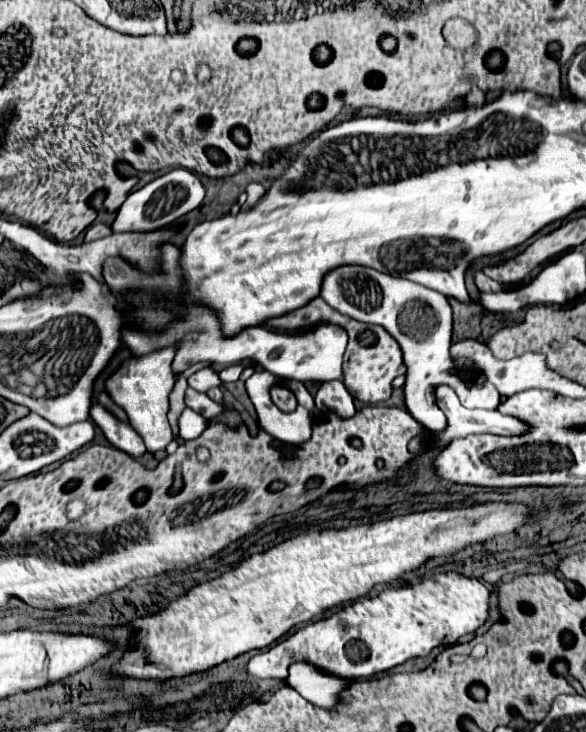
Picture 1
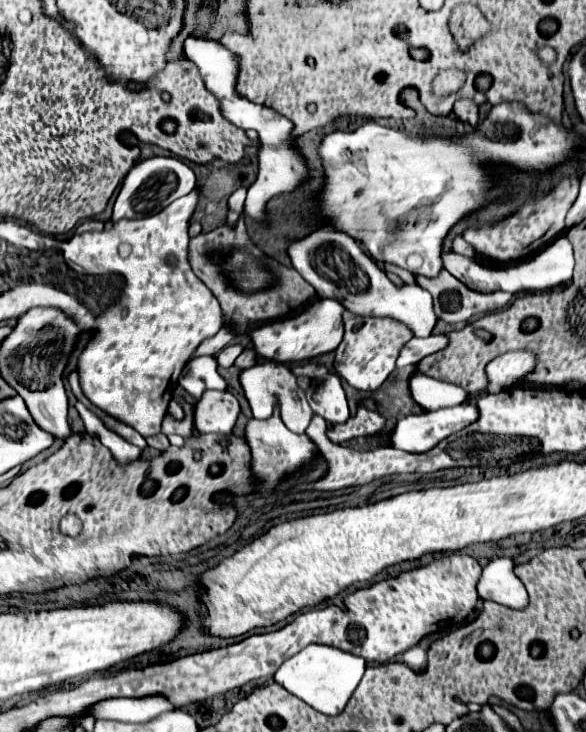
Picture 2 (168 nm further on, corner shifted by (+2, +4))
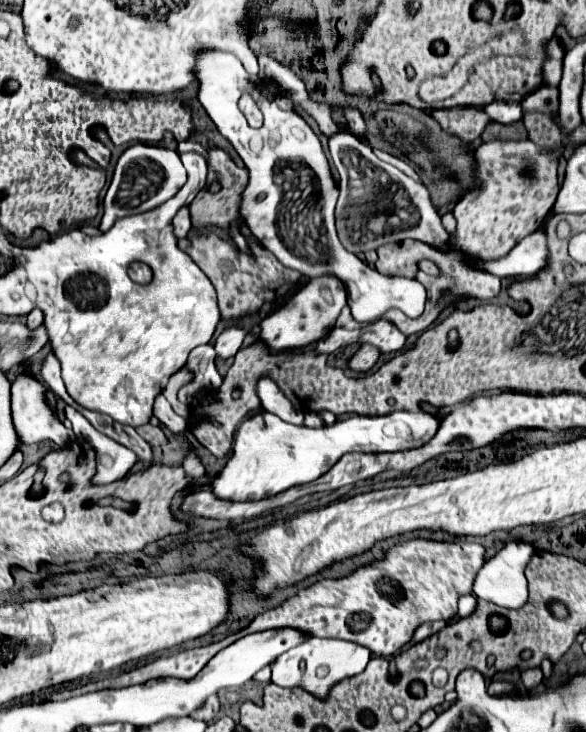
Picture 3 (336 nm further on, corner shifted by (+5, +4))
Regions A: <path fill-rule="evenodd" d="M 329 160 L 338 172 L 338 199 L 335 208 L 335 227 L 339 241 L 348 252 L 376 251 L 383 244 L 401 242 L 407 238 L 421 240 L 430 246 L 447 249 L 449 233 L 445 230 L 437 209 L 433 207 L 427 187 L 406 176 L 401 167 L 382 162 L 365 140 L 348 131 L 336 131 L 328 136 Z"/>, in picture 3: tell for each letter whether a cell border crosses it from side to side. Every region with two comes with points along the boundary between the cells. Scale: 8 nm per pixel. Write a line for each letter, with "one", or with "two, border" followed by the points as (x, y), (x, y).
A: one

